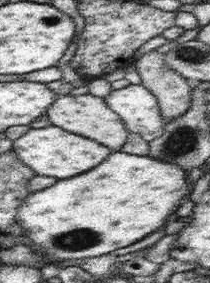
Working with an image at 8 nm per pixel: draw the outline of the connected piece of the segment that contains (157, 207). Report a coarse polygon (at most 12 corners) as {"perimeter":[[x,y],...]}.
{"perimeter":[[110,152],[19,207],[54,262],[162,227],[193,190],[177,163]]}

